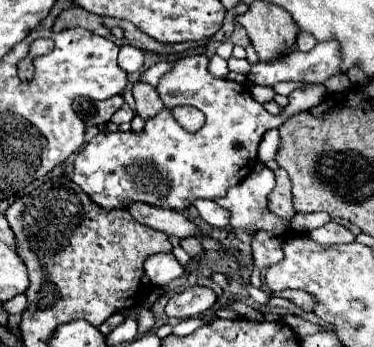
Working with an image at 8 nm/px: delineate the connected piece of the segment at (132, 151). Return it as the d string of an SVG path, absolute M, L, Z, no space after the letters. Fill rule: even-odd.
M191 55L191 57L181 57L173 63L171 71L167 71L157 85L159 97L165 103L165 109L157 113L155 117L145 121L145 127L141 133L129 131L129 133L109 133L103 131L95 135L75 157L75 173L73 181L89 195L89 199L99 205L105 211L111 209L125 209L131 207L131 203L147 203L153 207L165 207L165 209L187 209L193 205L195 199L219 199L227 193L229 187L235 183L243 181L255 167L257 159L257 149L261 143L261 137L265 131L283 125L289 117L307 111L315 105L319 105L327 97L327 89L323 85L307 85L299 91L293 91L289 95L289 103L283 107L279 115L271 115L263 109L261 103L257 103L251 93L247 91L245 85L229 81L229 79L219 79L213 77L207 71L209 59L205 55ZM177 105L193 105L205 115L205 125L197 133L185 131L175 117L171 115L171 107Z

